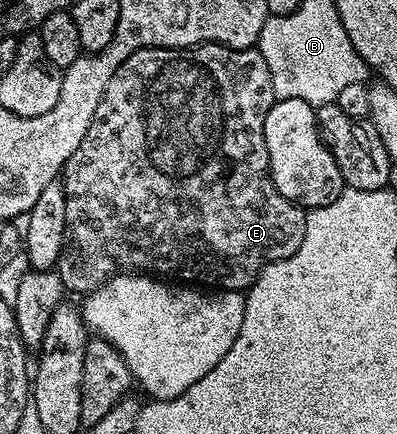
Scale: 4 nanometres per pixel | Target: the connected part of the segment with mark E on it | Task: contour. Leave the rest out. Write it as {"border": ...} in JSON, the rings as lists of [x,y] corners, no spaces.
{"border":[[[208,43],[195,44],[191,48],[142,47],[135,54],[131,54],[131,58],[127,58],[127,62],[123,62],[119,70],[115,70],[111,82],[107,82],[107,90],[103,90],[103,98],[95,110],[95,118],[91,118],[91,126],[87,126],[87,134],[83,134],[83,142],[79,142],[79,150],[75,150],[71,158],[67,158],[59,180],[61,187],[65,189],[67,226],[65,245],[55,270],[66,293],[94,292],[118,269],[144,270],[161,278],[176,278],[181,282],[196,282],[198,285],[210,284],[213,287],[210,289],[213,290],[241,292],[253,285],[265,265],[291,258],[291,254],[295,254],[295,250],[299,250],[303,242],[306,209],[283,198],[269,172],[265,119],[273,103],[275,97],[271,70],[267,70],[267,62],[263,62],[263,54],[257,51],[256,47],[227,48],[223,44]]]}

